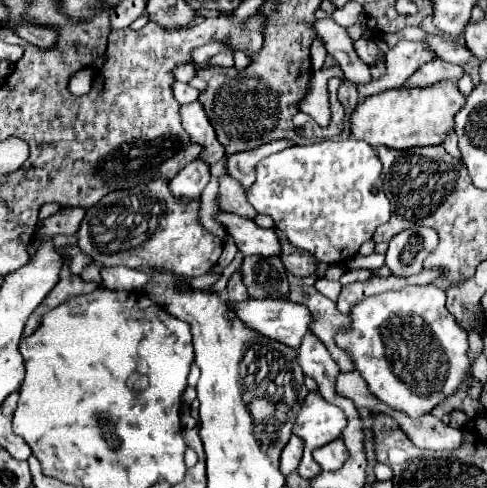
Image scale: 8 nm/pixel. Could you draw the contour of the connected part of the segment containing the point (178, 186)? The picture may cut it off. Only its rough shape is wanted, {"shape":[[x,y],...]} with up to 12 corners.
{"shape":[[201,160],[187,164],[169,180],[173,198],[199,200],[211,178]]}

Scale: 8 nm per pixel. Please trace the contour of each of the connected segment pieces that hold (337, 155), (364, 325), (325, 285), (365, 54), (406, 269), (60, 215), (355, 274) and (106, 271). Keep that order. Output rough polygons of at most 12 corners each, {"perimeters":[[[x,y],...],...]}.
{"perimeters":[[[355,138],[257,164],[249,204],[295,248],[345,262],[389,220]],[[433,284],[369,296],[335,344],[409,418],[459,392],[467,332]],[[317,278],[315,288],[329,300],[337,300],[341,284]],[[359,38],[355,52],[369,66],[381,58],[373,40]],[[433,228],[393,236],[385,264],[395,276],[413,276],[437,248]],[[61,208],[43,220],[37,232],[53,238],[55,234],[75,234],[83,208]],[[347,270],[341,284],[367,280],[373,276],[369,270]],[[103,268],[105,288],[143,290],[147,272],[129,268]]]}

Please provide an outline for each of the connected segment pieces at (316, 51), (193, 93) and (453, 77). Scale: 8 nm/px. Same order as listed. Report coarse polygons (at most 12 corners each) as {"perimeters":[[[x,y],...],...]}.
{"perimeters":[[[321,40],[311,44],[313,70],[323,68],[327,52],[323,52]],[[173,82],[173,98],[181,104],[195,102],[199,90]],[[431,60],[407,82],[421,88],[451,80],[457,84],[461,66]]]}

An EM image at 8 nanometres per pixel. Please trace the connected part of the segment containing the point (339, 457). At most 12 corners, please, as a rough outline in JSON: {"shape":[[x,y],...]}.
{"shape":[[341,438],[315,450],[323,470],[339,470],[349,458]]}

